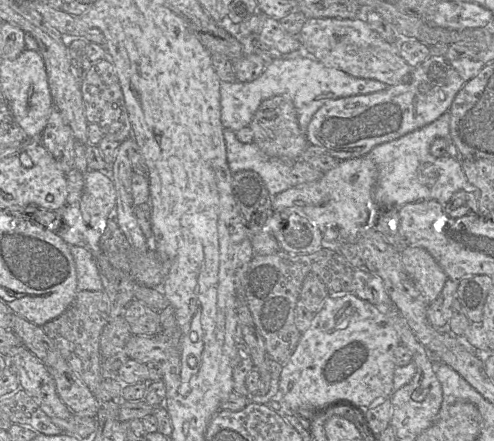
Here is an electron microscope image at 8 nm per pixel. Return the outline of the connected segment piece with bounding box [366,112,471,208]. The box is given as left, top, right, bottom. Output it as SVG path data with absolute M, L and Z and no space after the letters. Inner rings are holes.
M450 114L441 115L433 122L414 130L398 139L375 146L368 156L377 167L377 181L373 198L384 208L398 208L403 204L437 200L441 204L461 189L470 191L470 184L461 166L461 157L455 144L447 140L450 134ZM435 138L448 141L447 155L435 157L430 152L430 145Z

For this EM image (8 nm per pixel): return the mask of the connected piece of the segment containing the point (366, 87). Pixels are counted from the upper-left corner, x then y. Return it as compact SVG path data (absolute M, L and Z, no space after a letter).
M301 53L275 56L270 59L263 73L252 81L224 82L220 84L221 123L225 129L237 131L249 127L253 115L262 101L274 96L288 96L296 111L299 126L304 130L315 112L328 100L355 95L365 95L388 87L374 79L351 76L341 70L327 67L309 55Z

